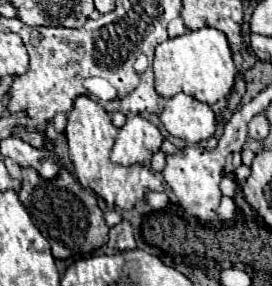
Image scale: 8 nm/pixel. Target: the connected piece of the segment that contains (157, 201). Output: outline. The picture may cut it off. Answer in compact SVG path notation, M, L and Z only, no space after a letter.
M146 192L146 202L152 206L152 210L164 210L168 206L168 194L166 192Z

